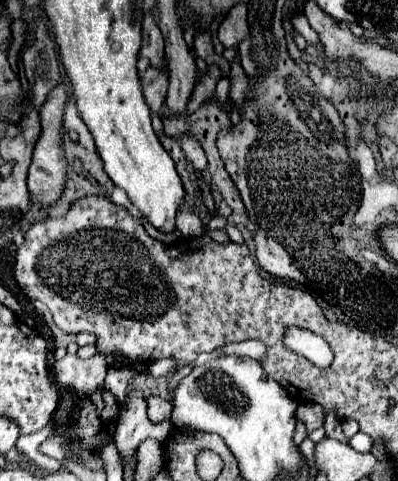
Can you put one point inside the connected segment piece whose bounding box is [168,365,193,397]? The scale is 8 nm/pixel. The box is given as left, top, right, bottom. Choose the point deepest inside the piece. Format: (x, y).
(181, 372)

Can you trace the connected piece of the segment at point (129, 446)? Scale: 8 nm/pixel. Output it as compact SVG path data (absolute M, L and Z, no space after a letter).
M133 390L127 394L125 398L125 412L119 418L117 424L117 450L121 456L125 456L125 460L133 460L137 446L147 440L147 438L155 438L159 442L163 442L171 430L171 422L163 422L163 424L153 424L147 418L147 408L145 408L145 398L139 390Z

